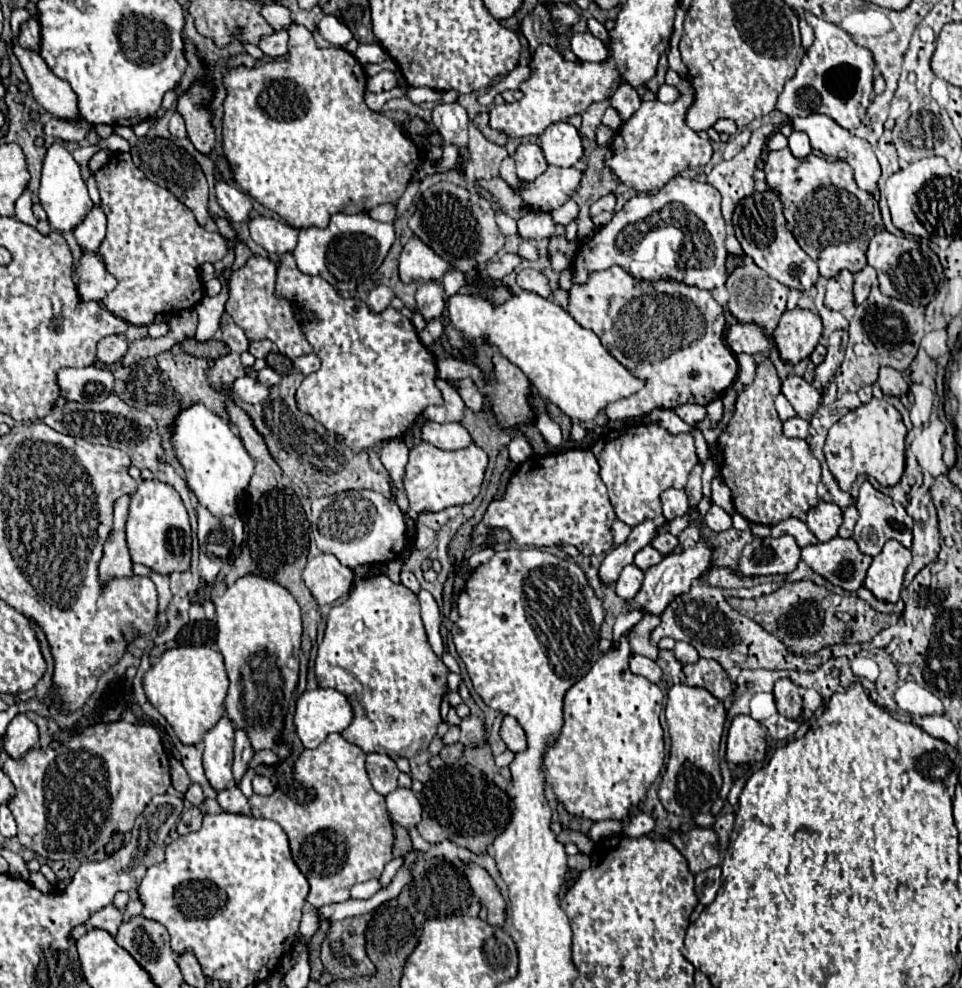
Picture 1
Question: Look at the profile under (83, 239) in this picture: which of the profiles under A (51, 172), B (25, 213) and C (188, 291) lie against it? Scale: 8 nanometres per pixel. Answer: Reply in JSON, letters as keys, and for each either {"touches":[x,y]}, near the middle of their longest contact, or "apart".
{"A":{"touches":[84,218]},"B":"apart","C":{"touches":[105,229]}}

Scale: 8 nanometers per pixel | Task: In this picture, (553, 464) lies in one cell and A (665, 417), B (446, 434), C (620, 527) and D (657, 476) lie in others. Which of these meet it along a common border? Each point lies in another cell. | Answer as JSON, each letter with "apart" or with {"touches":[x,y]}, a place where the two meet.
{"A":"apart","B":"apart","C":{"touches":[611,531]},"D":{"touches":[605,484]}}

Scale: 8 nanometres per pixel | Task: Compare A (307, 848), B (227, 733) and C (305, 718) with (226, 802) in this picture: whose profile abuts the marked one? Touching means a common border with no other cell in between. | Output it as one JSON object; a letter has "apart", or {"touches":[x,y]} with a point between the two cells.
{"A":{"touches":[250,807]},"B":{"touches":[226,788]},"C":"apart"}

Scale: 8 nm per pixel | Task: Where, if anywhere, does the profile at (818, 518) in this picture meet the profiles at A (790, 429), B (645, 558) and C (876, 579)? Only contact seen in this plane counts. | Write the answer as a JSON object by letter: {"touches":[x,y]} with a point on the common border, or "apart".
{"A":"apart","B":"apart","C":"apart"}

